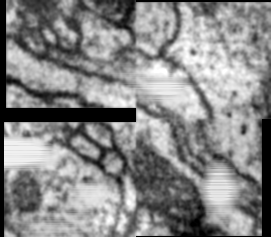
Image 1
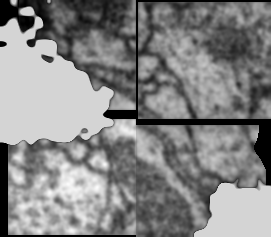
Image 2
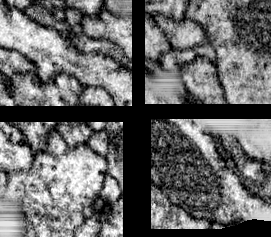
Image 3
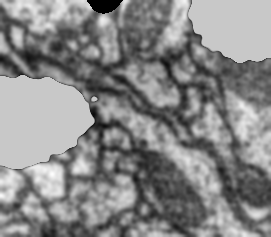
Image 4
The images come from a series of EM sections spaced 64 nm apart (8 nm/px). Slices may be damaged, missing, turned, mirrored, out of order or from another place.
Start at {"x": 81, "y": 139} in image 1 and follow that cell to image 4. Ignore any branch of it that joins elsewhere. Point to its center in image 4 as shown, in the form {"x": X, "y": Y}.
{"x": 109, "y": 165}

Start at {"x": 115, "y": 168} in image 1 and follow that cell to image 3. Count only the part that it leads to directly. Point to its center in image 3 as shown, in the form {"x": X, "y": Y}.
{"x": 100, "y": 144}

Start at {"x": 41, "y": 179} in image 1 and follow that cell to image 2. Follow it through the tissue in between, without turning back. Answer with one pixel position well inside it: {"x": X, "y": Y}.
{"x": 54, "y": 220}

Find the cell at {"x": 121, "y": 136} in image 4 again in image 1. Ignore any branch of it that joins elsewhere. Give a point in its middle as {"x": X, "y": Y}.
{"x": 101, "y": 134}

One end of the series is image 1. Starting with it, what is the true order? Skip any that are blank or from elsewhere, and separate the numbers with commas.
1, 2, 3, 4

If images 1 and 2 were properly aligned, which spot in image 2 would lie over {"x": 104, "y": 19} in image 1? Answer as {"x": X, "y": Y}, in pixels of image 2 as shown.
{"x": 89, "y": 23}

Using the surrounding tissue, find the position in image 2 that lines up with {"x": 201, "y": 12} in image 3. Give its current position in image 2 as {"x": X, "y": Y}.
{"x": 163, "y": 44}

